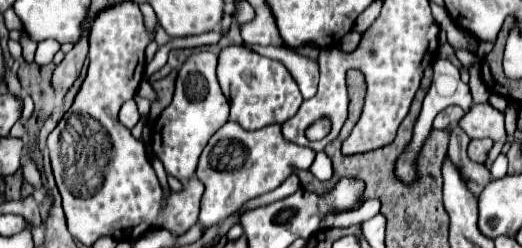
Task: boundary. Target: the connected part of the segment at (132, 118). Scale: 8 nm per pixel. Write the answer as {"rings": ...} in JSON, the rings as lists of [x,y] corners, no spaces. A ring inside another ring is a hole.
{"rings":[[[130,99],[122,105],[120,109],[120,123],[126,127],[126,129],[132,129],[136,123],[140,121],[140,113],[138,113],[138,107],[136,107],[136,101]]]}

